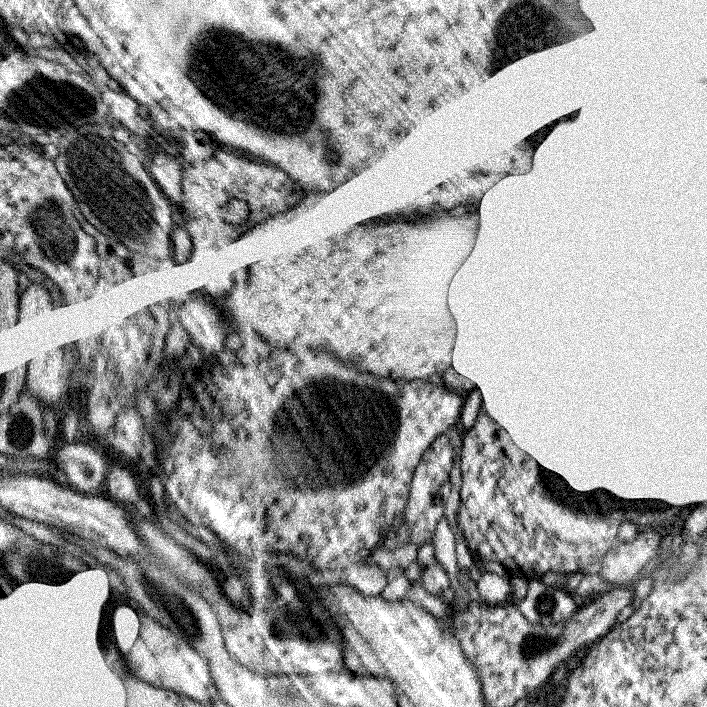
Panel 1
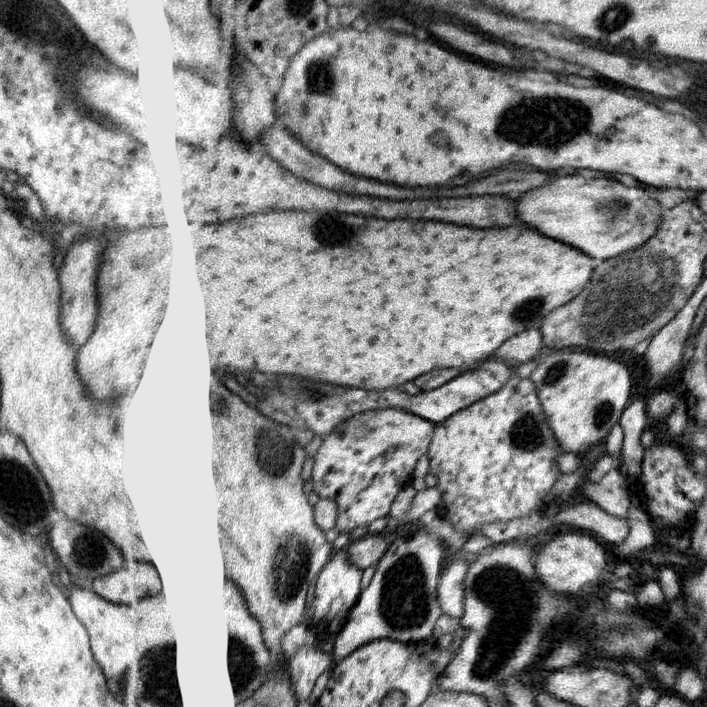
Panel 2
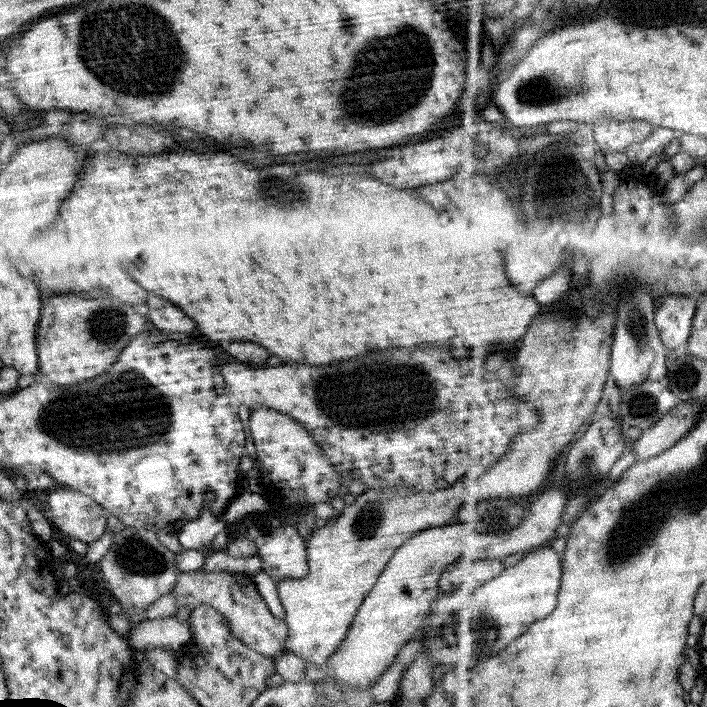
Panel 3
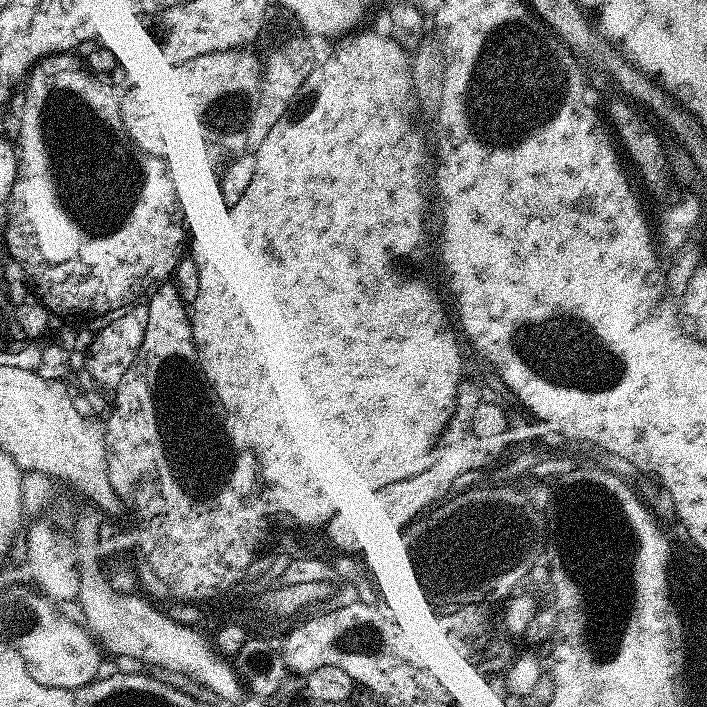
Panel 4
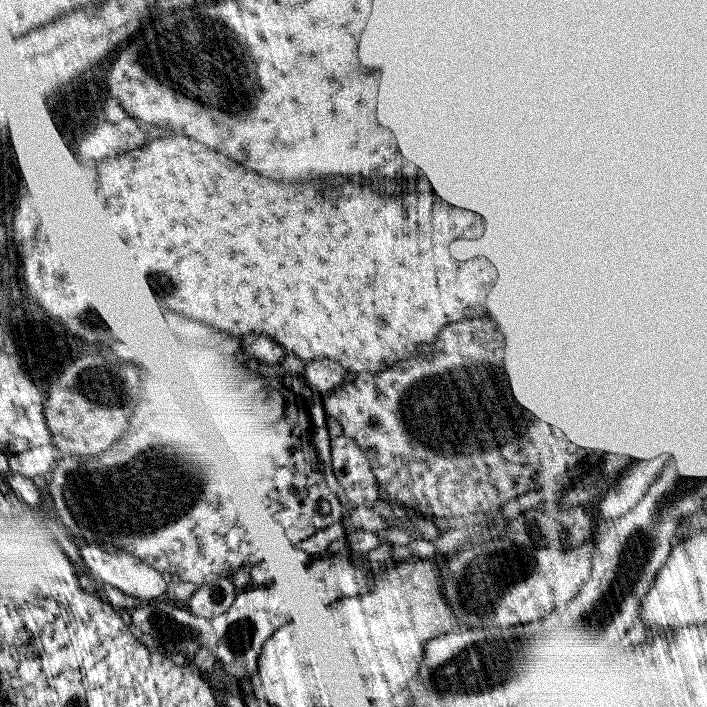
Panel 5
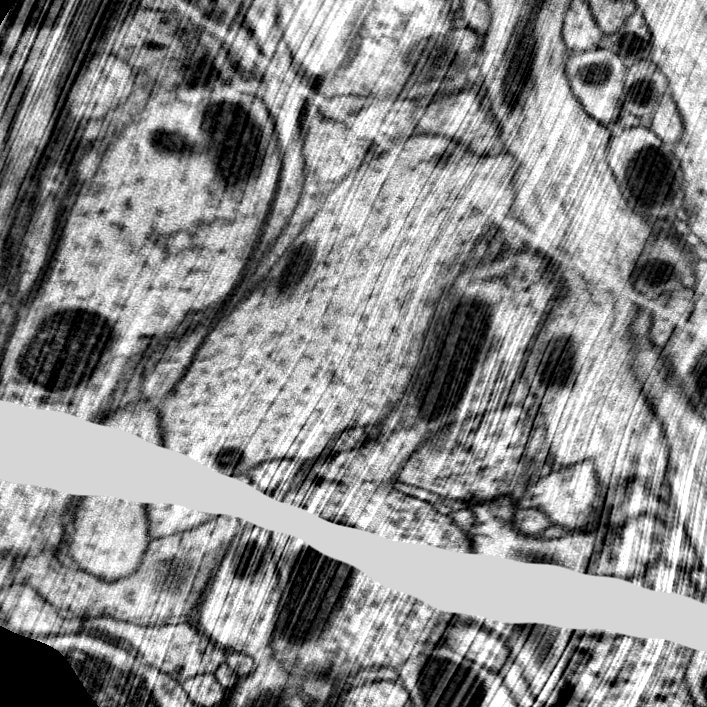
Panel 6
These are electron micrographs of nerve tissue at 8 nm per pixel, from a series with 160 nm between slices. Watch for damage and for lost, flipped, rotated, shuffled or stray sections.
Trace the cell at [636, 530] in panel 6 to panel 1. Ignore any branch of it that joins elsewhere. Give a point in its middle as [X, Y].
[513, 660]

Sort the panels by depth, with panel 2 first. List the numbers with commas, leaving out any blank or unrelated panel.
2, 6, 3, 4, 1, 5

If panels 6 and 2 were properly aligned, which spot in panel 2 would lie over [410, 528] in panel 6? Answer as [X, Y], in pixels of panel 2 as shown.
[457, 471]

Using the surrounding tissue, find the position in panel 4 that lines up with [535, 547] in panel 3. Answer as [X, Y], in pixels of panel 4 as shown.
[95, 632]

